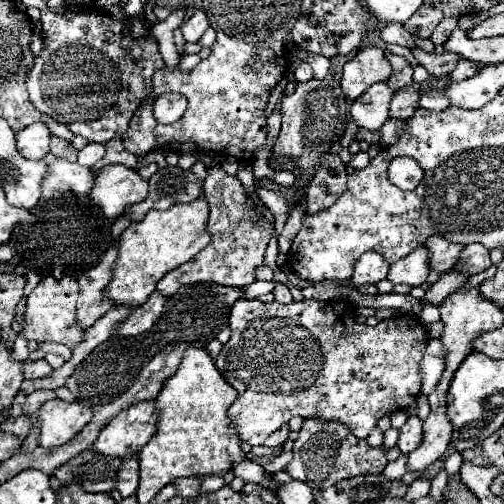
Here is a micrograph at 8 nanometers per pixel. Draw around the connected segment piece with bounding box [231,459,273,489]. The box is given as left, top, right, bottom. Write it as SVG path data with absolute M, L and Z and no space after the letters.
M245 459L245 461L241 461L241 463L235 463L235 467L233 467L231 471L233 471L237 477L241 477L243 481L247 481L247 483L257 483L257 485L261 485L261 487L273 489L273 477L267 475L265 469L263 469L259 463L251 461L251 459Z

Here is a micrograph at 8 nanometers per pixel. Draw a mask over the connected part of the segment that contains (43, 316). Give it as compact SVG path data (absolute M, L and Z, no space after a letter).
M45 277L39 281L39 285L27 295L27 309L25 309L25 325L23 325L23 333L27 339L33 339L37 343L43 341L55 341L55 343L63 343L69 349L73 349L81 339L83 339L83 329L79 329L75 325L75 303L79 297L79 285L75 279L71 277Z

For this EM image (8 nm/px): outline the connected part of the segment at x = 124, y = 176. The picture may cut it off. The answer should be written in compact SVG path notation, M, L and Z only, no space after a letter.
M111 165L99 171L97 183L89 197L103 209L105 217L115 219L127 205L147 199L147 189L149 181L143 179L135 169L125 165Z

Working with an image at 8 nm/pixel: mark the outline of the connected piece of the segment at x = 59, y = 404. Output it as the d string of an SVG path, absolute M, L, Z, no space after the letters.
M51 399L31 417L31 421L33 423L37 419L41 421L41 445L43 447L59 447L59 445L69 443L79 431L83 431L83 427L91 421L91 417L93 417L93 411L87 405L81 405L77 401L65 403L63 399Z

